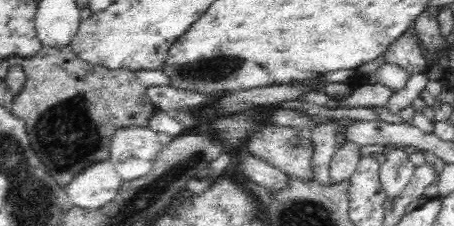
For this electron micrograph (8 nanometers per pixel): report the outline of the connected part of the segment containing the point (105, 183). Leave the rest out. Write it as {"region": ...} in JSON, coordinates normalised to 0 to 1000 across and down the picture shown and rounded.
{"region":[[[220,712],[163,783],[145,827],[145,858],[167,916],[216,925],[260,863],[269,810],[244,717]]]}

